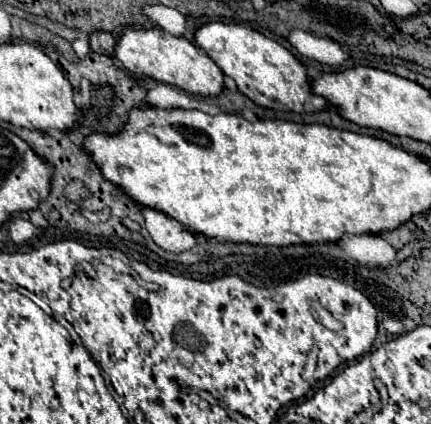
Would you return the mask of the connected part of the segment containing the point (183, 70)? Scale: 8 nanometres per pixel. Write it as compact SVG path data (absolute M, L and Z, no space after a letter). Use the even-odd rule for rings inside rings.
M126 28L122 32L122 36L118 38L114 56L124 64L124 68L128 72L132 72L136 76L154 78L158 82L186 90L190 94L218 96L224 90L224 74L212 58L208 58L192 42L178 38L178 36L170 36L160 28L150 28L150 30Z

